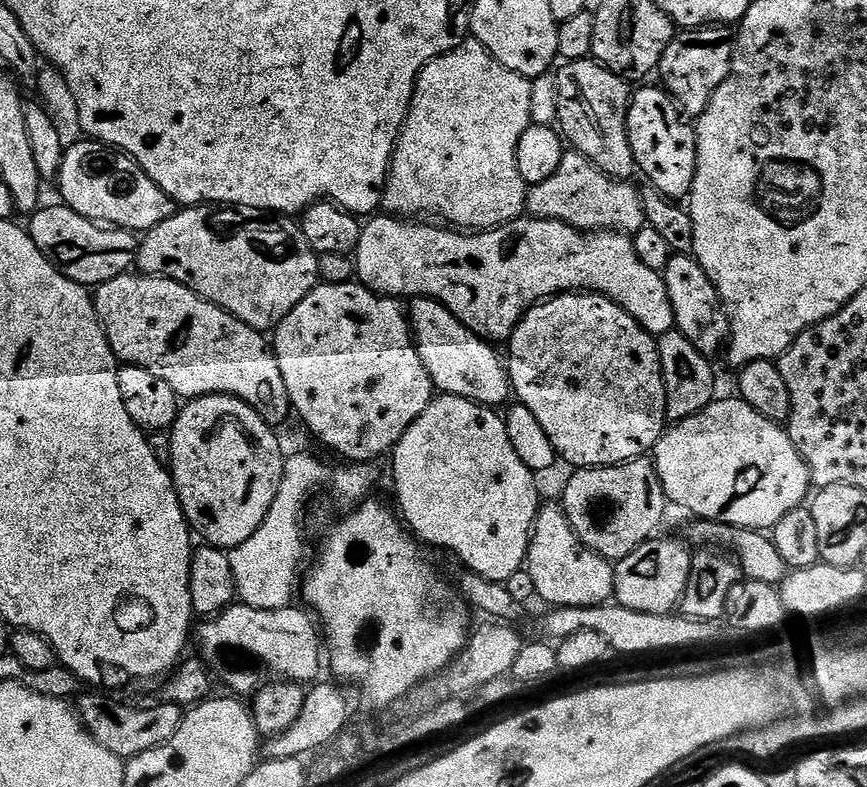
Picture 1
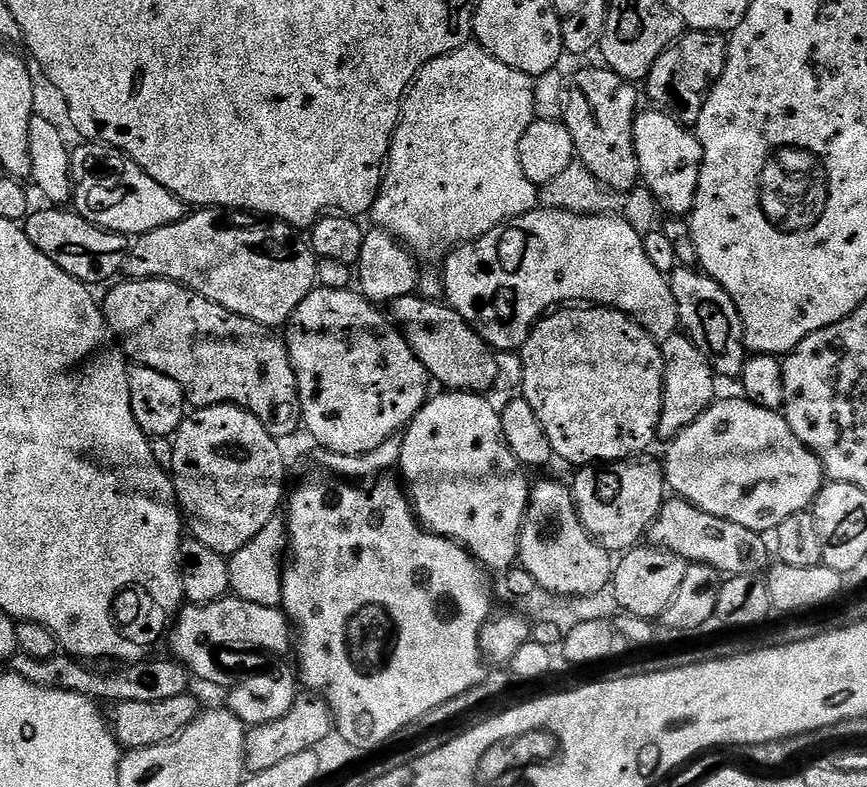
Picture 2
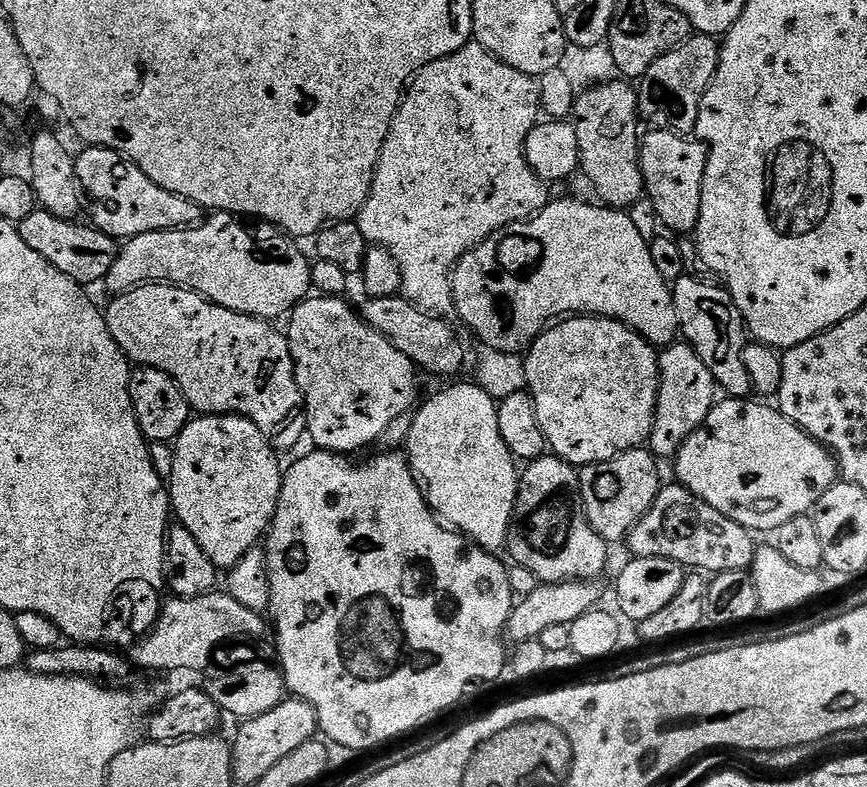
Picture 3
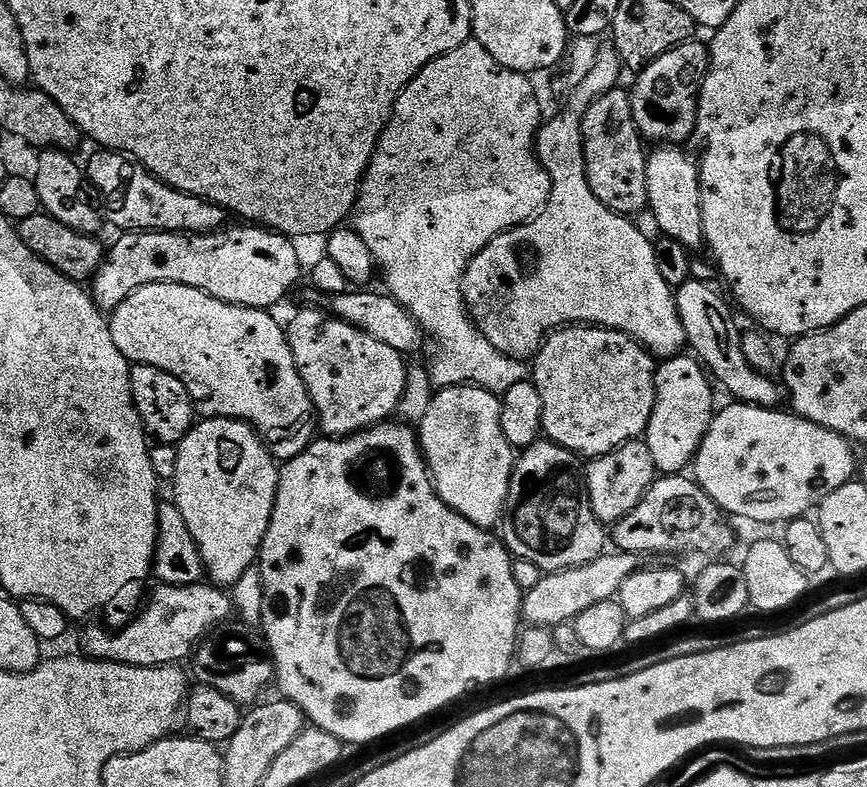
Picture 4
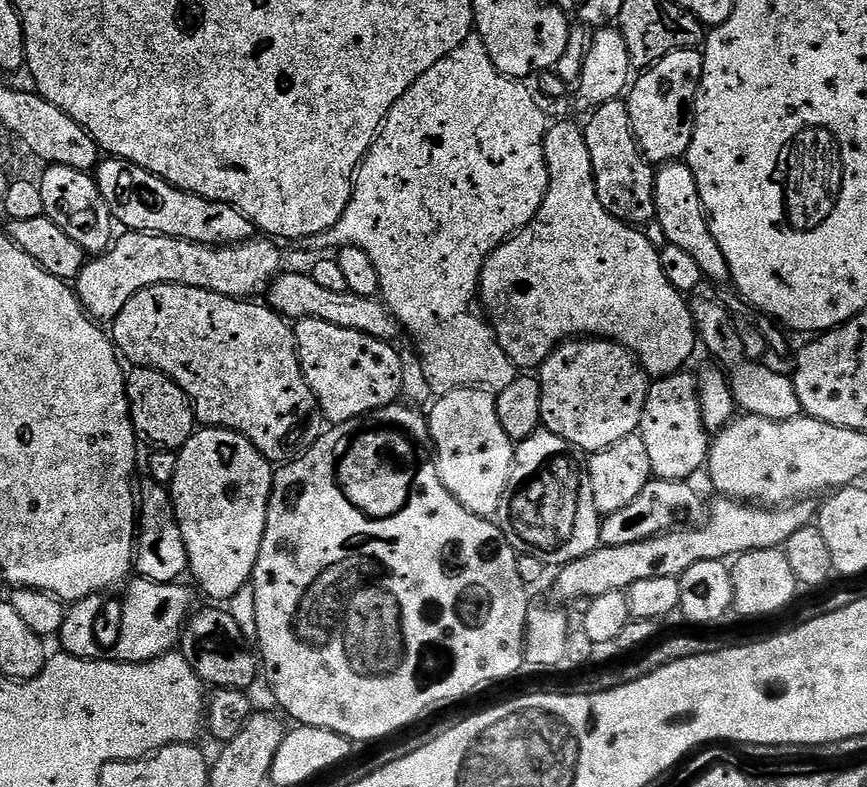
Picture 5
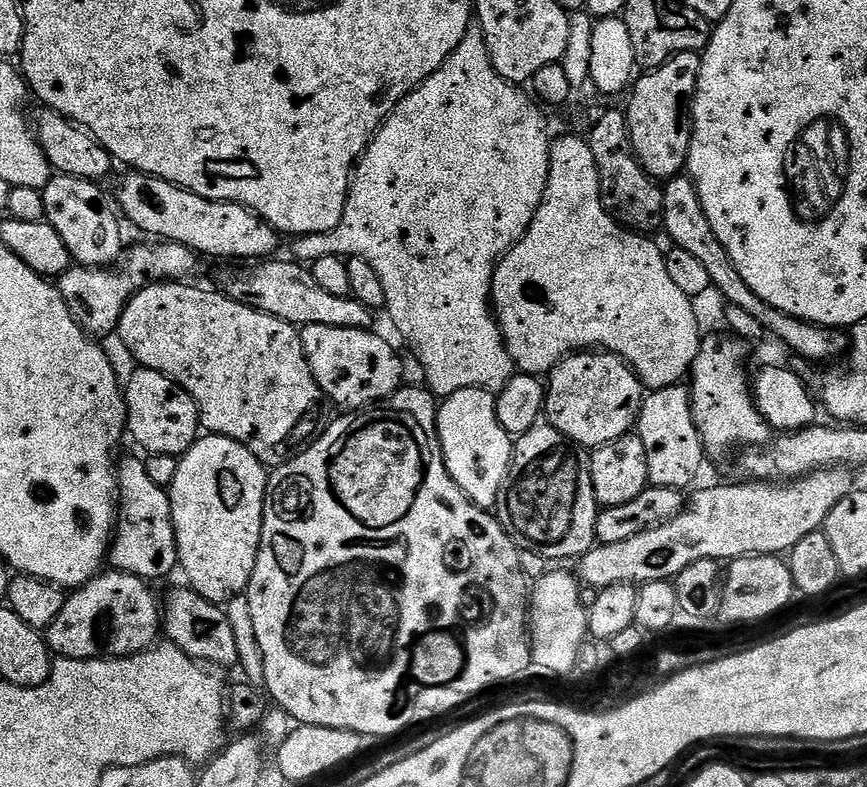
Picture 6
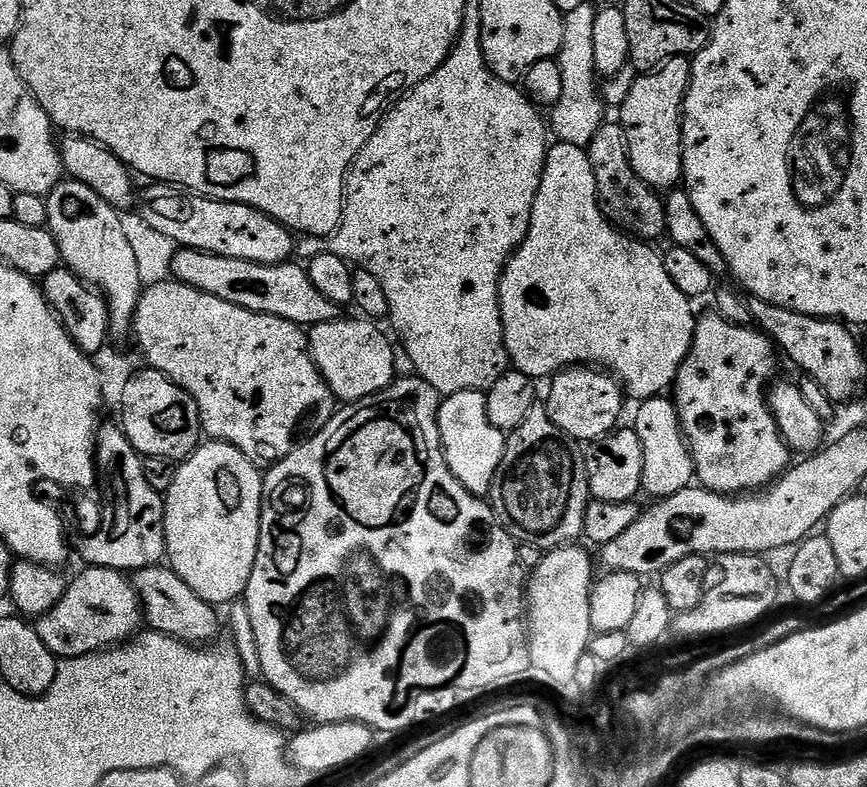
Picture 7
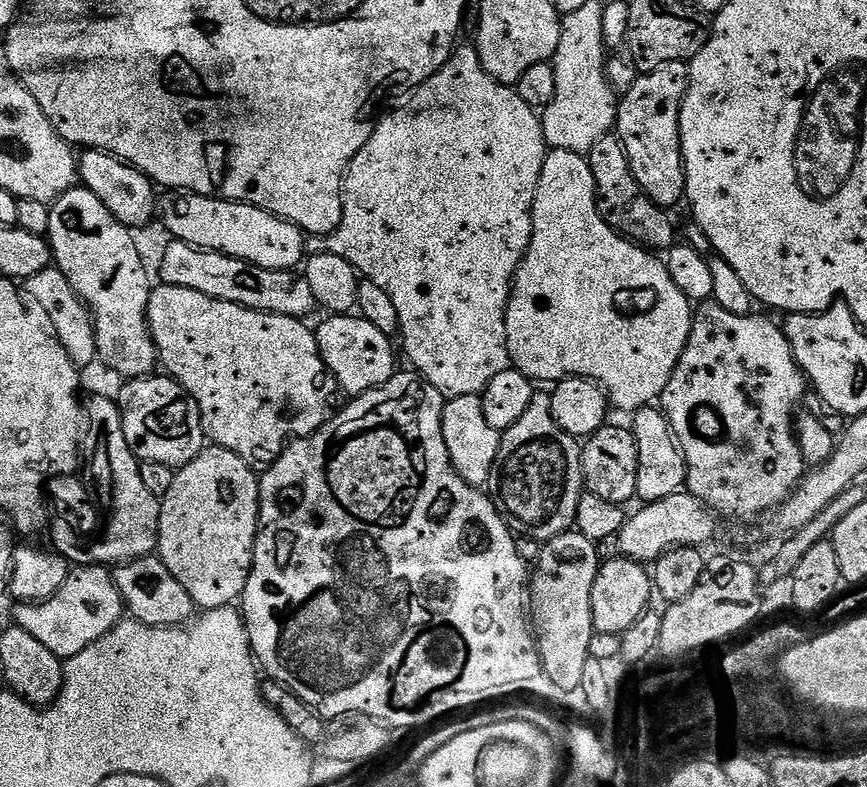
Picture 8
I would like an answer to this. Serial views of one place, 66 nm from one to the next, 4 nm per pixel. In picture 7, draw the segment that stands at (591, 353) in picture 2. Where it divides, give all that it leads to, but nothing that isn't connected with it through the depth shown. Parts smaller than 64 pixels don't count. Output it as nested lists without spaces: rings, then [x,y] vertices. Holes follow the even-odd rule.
[[[592,366],[566,368],[551,377],[546,407],[548,416],[567,436],[577,442],[602,438],[621,423],[626,393],[619,380],[604,370]]]

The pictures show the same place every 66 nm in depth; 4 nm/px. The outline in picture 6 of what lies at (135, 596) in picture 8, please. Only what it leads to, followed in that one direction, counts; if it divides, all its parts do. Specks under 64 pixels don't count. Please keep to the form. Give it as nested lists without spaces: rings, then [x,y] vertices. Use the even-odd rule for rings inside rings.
[[[191,586],[183,587],[174,589],[162,600],[162,632],[167,643],[178,646],[182,654],[201,666],[217,664],[220,668],[228,668],[238,665],[237,643],[225,609],[202,598]]]

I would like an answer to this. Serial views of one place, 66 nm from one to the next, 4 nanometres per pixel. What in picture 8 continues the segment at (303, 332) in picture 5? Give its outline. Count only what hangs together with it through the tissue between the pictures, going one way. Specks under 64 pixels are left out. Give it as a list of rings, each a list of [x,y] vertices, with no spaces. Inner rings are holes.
[[[332,314],[320,325],[315,325],[316,341],[335,387],[349,392],[349,397],[361,396],[364,392],[382,386],[391,376],[396,375],[398,365],[392,353],[393,341],[378,326],[366,322],[359,314]]]

